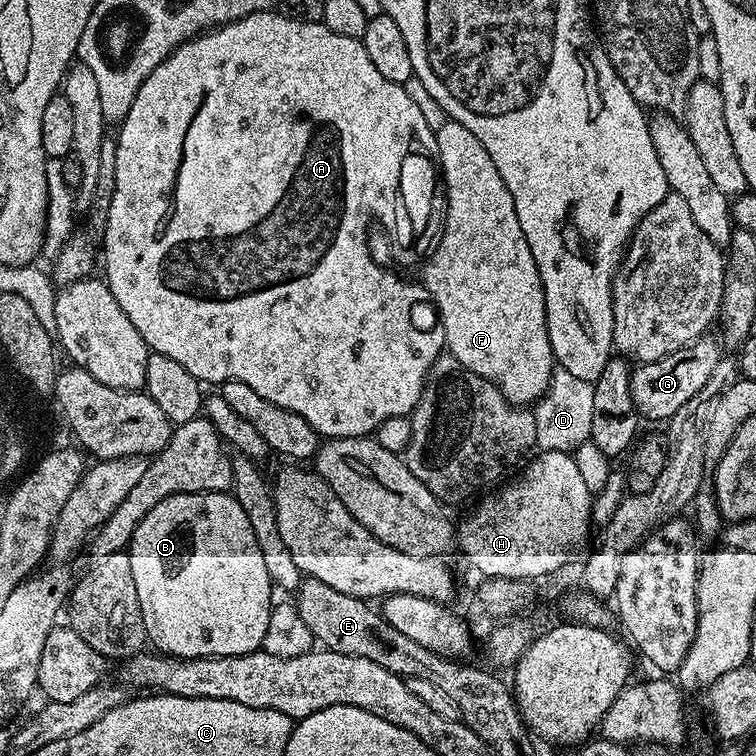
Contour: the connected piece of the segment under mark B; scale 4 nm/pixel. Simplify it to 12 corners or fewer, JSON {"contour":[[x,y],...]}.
{"contour":[[228,492],[174,494],[126,549],[147,643],[261,651],[274,585]]}

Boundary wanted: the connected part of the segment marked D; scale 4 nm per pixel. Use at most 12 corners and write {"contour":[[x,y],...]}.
{"contour":[[556,366],[534,405],[536,448],[591,441],[594,383]]}

